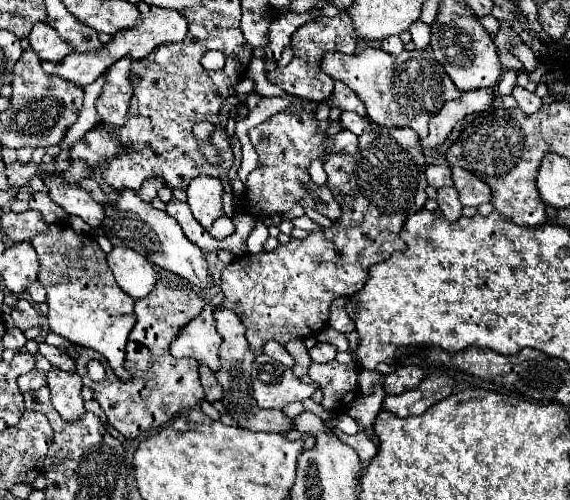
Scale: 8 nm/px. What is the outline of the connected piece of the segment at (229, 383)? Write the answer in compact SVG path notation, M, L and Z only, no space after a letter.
M219 309L213 313L215 321L217 321L217 331L223 337L223 343L219 347L219 357L221 357L221 369L217 373L217 379L225 391L223 395L223 407L227 409L227 413L237 421L239 427L245 427L249 431L275 431L275 433L287 433L293 429L293 425L289 423L289 419L277 411L277 409L259 409L257 403L253 401L252 381L251 381L251 363L253 363L253 355L247 351L247 343L245 343L245 327L239 321L239 317L233 311L227 309Z

